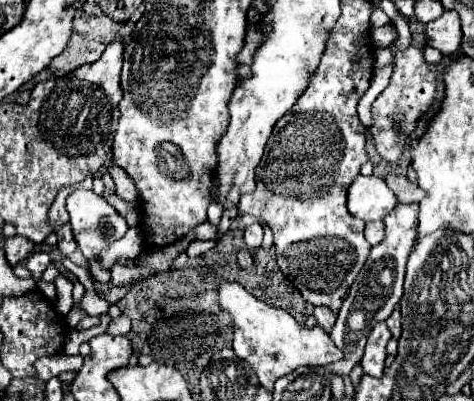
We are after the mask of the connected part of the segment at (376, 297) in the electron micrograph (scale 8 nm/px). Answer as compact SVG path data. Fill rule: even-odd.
M398 203L396 209L388 213L388 217L384 217L384 223L386 223L386 239L380 245L372 247L370 257L364 263L364 269L360 269L348 297L344 299L344 305L338 311L336 329L342 329L342 335L346 335L346 357L342 361L348 361L348 373L354 369L356 363L360 363L366 337L372 333L374 325L386 321L402 299L404 267L412 251L412 245L416 241L418 203Z

